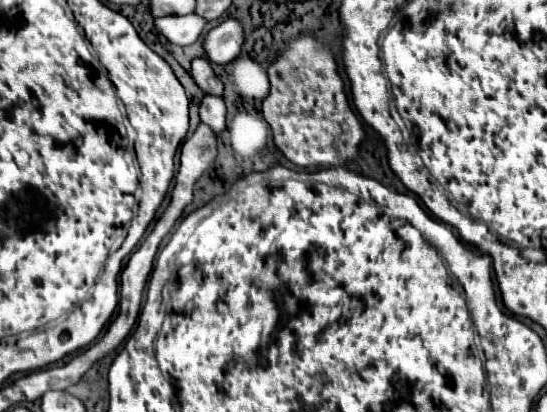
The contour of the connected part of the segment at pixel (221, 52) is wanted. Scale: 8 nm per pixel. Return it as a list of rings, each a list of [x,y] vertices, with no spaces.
[[[225,19],[221,25],[209,31],[205,39],[205,53],[209,61],[217,65],[227,65],[241,53],[243,43],[243,23],[239,19]]]

